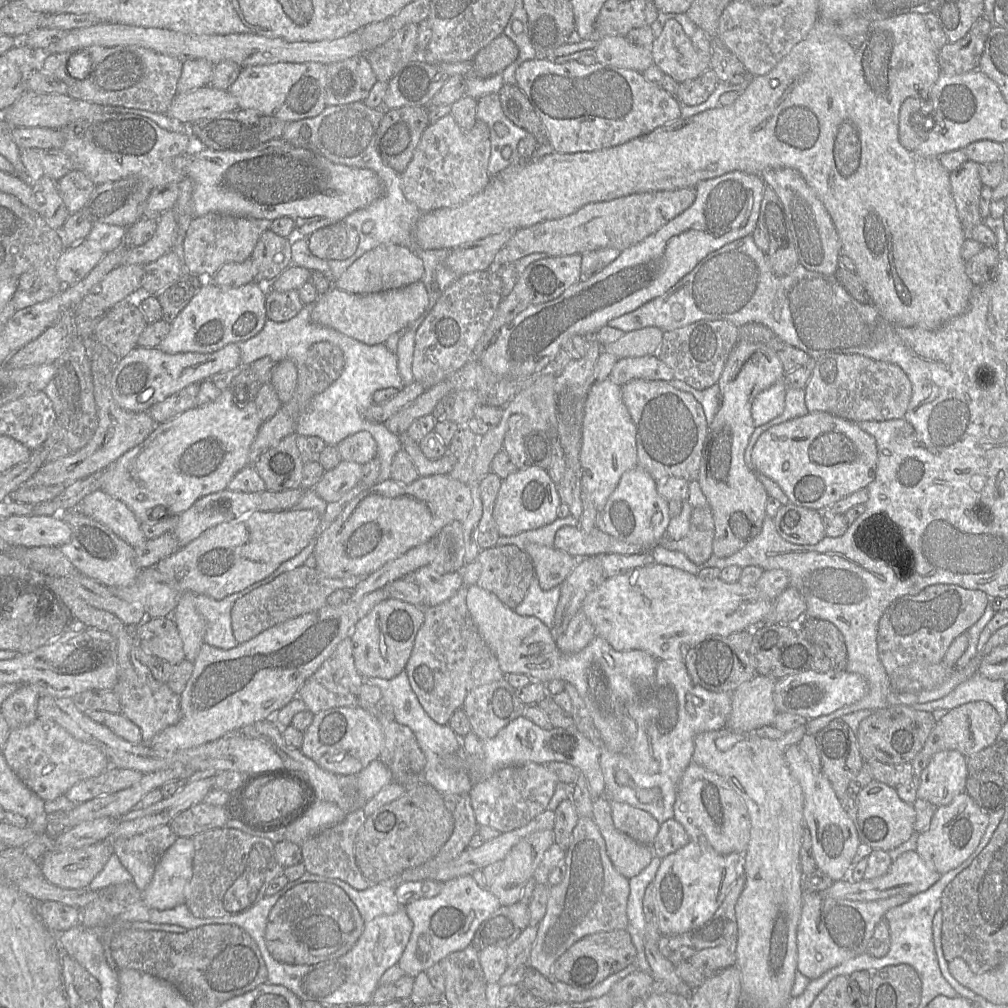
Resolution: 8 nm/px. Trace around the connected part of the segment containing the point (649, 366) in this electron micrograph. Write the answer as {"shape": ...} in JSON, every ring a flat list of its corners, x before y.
{"shape":[[656,355,620,358,616,361,608,377,608,379,619,386,633,379,669,382,673,378,673,370]]}

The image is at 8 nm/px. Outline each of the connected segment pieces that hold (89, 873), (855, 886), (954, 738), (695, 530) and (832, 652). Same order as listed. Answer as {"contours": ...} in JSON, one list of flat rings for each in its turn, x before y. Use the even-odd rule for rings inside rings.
{"contours":[[[107,838,79,849,57,851,49,848,39,860,39,865,51,884,81,889,88,887,112,853,112,841]],[[914,850,902,853,892,862,887,872,872,880,862,879,859,882,851,882,848,879,835,881,832,886,824,891,818,892,822,896,846,899,852,901,876,901,890,898,898,894,914,896,930,888,940,879,941,875,934,869,927,866,919,854]],[[971,701,948,710,940,720,936,721,923,748,911,761,914,776,918,778,928,765,931,757,939,751,956,750,968,757,997,743,1001,726,997,711,986,701]],[[709,506,693,508,690,529,681,540,665,536,659,546,685,554,696,565,704,564,713,554,714,519]],[[804,617,798,623,798,629,813,646,821,647,829,658,832,669,846,671,847,648,842,633,833,623]]]}

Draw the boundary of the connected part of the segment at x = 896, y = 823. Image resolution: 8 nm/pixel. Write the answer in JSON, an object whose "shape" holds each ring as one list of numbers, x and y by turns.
{"shape":[[873,779,859,791,857,802,856,829,860,843,888,852,906,842,914,832,916,811,913,804,903,802,894,787]]}

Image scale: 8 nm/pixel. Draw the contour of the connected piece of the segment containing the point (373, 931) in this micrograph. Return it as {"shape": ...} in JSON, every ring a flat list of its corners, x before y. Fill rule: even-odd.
{"shape":[[305,872,300,878,288,881,275,894,264,897,246,911,238,915,197,918,192,915,185,903,172,909,150,909,148,922,154,924,174,924,186,930,210,924,234,924,244,929,256,942,267,968,267,983,282,985,293,992,301,1001,316,1001,324,1007,334,1005,370,1004,379,987,382,975,393,965,398,964,413,930,413,923,404,907,401,907,395,894,396,884,370,884,365,890,356,890,348,883,325,876],[303,882,322,882,335,884,342,888,356,905,365,922,362,935,353,948,338,958,312,965,293,965,275,960,265,943,265,929,270,910,277,900,292,887]]}

